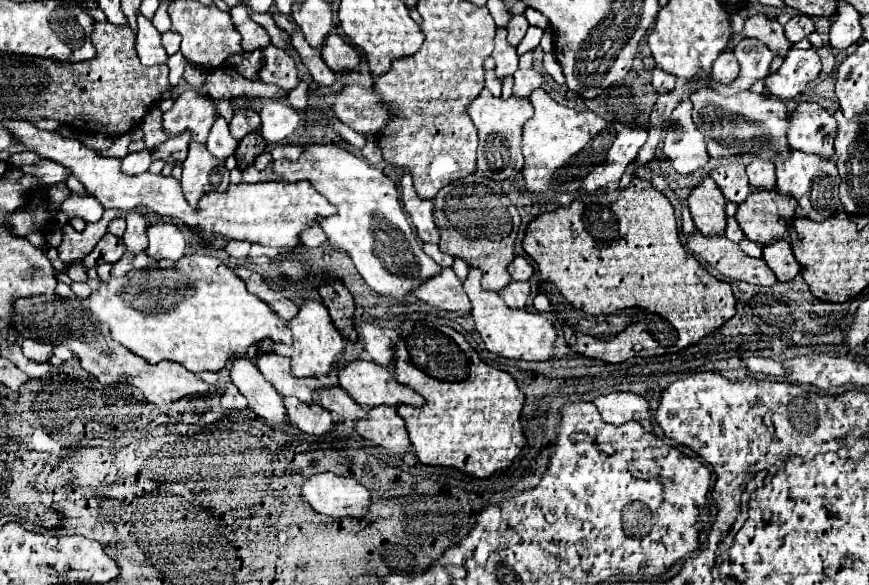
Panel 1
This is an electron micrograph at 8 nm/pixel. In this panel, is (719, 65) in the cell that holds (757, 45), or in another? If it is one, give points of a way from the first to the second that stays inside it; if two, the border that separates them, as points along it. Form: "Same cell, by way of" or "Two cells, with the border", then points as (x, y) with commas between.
Two cells, with the border (711, 82), (727, 85), (731, 84), (731, 82), (736, 81), (736, 79), (739, 77), (740, 64), (737, 60), (737, 57), (734, 55), (732, 48)

